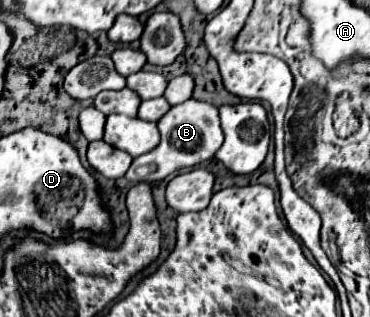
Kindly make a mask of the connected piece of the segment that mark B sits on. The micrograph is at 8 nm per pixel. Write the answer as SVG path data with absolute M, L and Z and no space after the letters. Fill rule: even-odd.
M188 99L188 101L172 107L158 121L158 129L162 135L160 145L133 159L128 173L125 175L125 178L130 179L132 183L140 183L140 181L154 183L180 169L200 165L202 161L212 159L224 141L224 133L222 133L220 119L218 119L218 107L214 107L206 101L196 101L196 99Z

